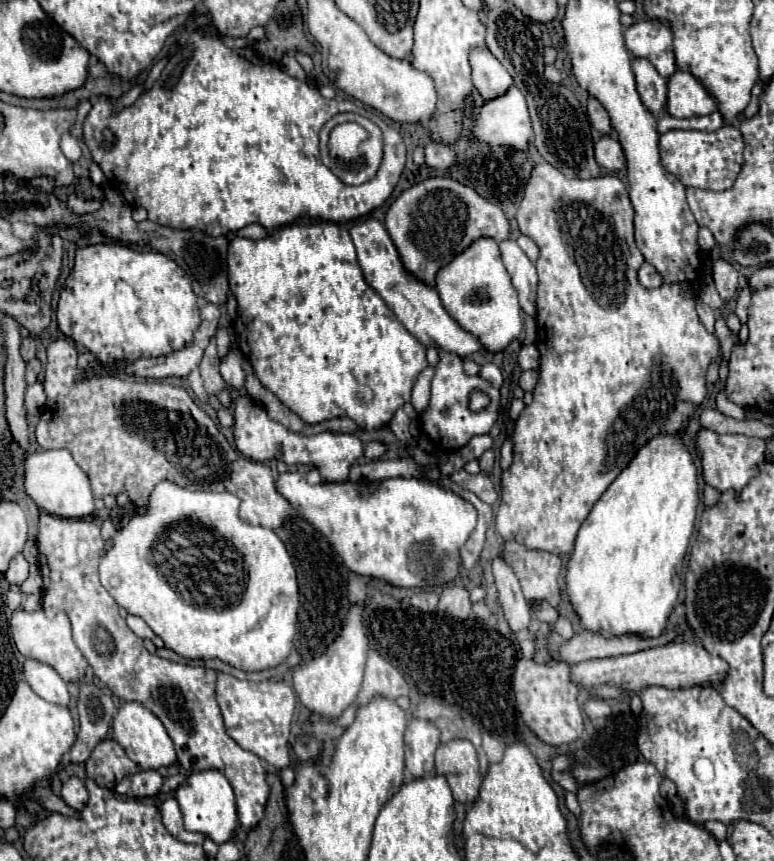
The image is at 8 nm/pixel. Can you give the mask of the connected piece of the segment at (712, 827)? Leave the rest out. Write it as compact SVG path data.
M708 821L708 823L704 823L704 827L716 837L716 841L724 841L726 839L726 825L724 823L718 823L718 821Z

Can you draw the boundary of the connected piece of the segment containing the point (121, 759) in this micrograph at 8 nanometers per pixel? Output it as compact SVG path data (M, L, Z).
M104 739L102 743L98 743L90 753L90 759L86 761L86 775L106 789L114 789L116 783L136 771L138 765L114 739Z

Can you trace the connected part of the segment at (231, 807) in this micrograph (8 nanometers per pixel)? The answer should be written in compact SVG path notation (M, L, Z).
M206 769L206 771L194 771L186 777L184 783L178 785L174 791L174 797L178 799L178 805L184 815L184 827L188 831L198 831L210 837L214 843L226 843L232 839L232 833L238 829L238 817L236 817L236 803L234 803L234 793L218 769Z

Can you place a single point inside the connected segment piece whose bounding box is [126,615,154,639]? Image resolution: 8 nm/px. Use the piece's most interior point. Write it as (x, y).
(139, 627)

